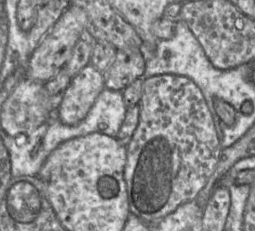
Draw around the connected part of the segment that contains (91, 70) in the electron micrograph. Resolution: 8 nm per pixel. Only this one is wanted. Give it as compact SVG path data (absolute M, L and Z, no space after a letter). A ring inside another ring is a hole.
M88 64L71 79L57 109L59 120L68 126L81 122L105 88L103 73Z

